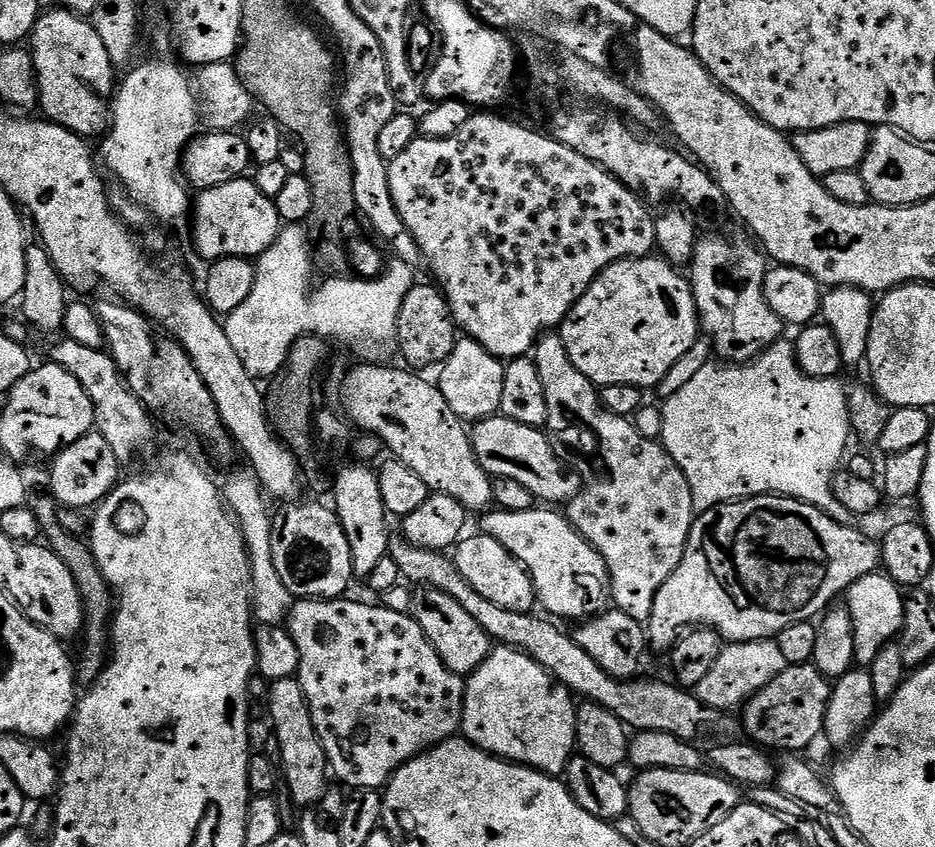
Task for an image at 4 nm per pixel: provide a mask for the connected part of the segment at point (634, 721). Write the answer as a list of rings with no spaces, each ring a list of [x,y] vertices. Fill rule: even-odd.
[[[403,538],[389,539],[388,550],[394,562],[398,562],[401,577],[409,585],[433,588],[440,590],[442,594],[448,594],[458,602],[458,606],[462,606],[462,610],[466,610],[466,614],[470,614],[470,618],[474,618],[474,622],[478,622],[478,626],[482,626],[482,630],[486,630],[489,640],[505,648],[525,652],[559,684],[566,685],[573,697],[606,706],[606,710],[614,713],[629,729],[636,732],[674,734],[679,740],[696,742],[699,741],[699,736],[704,736],[719,726],[721,713],[708,708],[689,689],[672,682],[667,684],[664,680],[615,680],[610,674],[606,674],[606,670],[602,670],[602,666],[598,666],[598,662],[594,662],[594,658],[590,658],[590,654],[586,654],[586,650],[582,650],[582,646],[578,646],[575,635],[568,633],[567,636],[559,628],[559,623],[543,615],[536,616],[532,612],[502,610],[502,606],[494,606],[490,598],[482,598],[482,594],[478,594],[478,590],[474,590],[474,586],[470,586],[470,582],[462,578],[451,555],[434,548],[419,548]]]

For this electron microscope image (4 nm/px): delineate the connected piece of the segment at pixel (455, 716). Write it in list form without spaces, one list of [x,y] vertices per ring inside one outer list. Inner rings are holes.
[[[303,598],[297,599],[293,603],[292,607],[288,610],[288,615],[286,617],[286,629],[287,632],[294,640],[294,646],[298,648],[298,658],[300,659],[300,671],[298,673],[298,679],[302,690],[306,694],[306,702],[308,703],[308,709],[312,715],[312,721],[316,727],[316,733],[318,738],[322,742],[324,747],[324,753],[328,759],[328,767],[330,769],[331,775],[336,776],[344,784],[349,784],[349,789],[359,790],[362,788],[374,788],[377,790],[383,789],[387,785],[388,781],[391,780],[394,773],[405,764],[408,760],[412,760],[416,756],[420,755],[421,752],[428,751],[429,748],[435,748],[437,744],[443,742],[443,740],[451,740],[461,731],[462,721],[464,718],[464,686],[466,683],[465,677],[456,676],[453,674],[449,668],[444,665],[442,658],[438,658],[438,654],[434,650],[434,646],[430,646],[430,642],[426,638],[426,634],[422,634],[422,626],[418,626],[418,622],[413,620],[408,612],[399,612],[398,610],[390,610],[389,608],[381,606],[379,603],[376,604],[363,604],[360,600],[348,600],[349,598],[337,598],[335,600],[305,600]]]

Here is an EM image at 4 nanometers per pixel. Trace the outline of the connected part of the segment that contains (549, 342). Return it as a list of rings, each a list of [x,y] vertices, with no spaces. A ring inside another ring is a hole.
[[[545,334],[541,336],[536,342],[534,359],[536,361],[536,369],[538,370],[538,378],[542,378],[542,390],[546,393],[546,410],[548,411],[546,435],[550,443],[552,443],[552,449],[556,452],[556,456],[564,461],[565,465],[580,477],[580,483],[582,485],[580,493],[572,500],[567,501],[566,515],[568,520],[580,531],[582,538],[586,542],[590,542],[590,546],[594,546],[594,550],[598,550],[598,554],[608,571],[610,600],[614,605],[615,611],[626,614],[635,620],[647,622],[650,618],[650,610],[654,610],[654,598],[658,594],[662,582],[666,582],[666,578],[670,578],[670,574],[674,574],[678,562],[682,562],[682,558],[684,557],[684,547],[688,541],[688,535],[692,529],[692,521],[694,519],[690,482],[686,482],[686,474],[682,474],[678,462],[674,462],[674,458],[670,458],[670,454],[664,448],[663,443],[642,438],[642,434],[638,434],[635,423],[629,417],[619,416],[604,408],[604,404],[600,401],[600,393],[597,385],[587,380],[576,369],[574,362],[570,362],[560,335]]]

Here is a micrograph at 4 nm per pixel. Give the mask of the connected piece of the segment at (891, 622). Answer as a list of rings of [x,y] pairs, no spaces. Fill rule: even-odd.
[[[877,570],[858,578],[846,593],[846,607],[853,623],[855,663],[871,666],[874,658],[882,654],[885,646],[893,643],[904,628],[904,598],[901,585],[892,581],[883,571]]]

